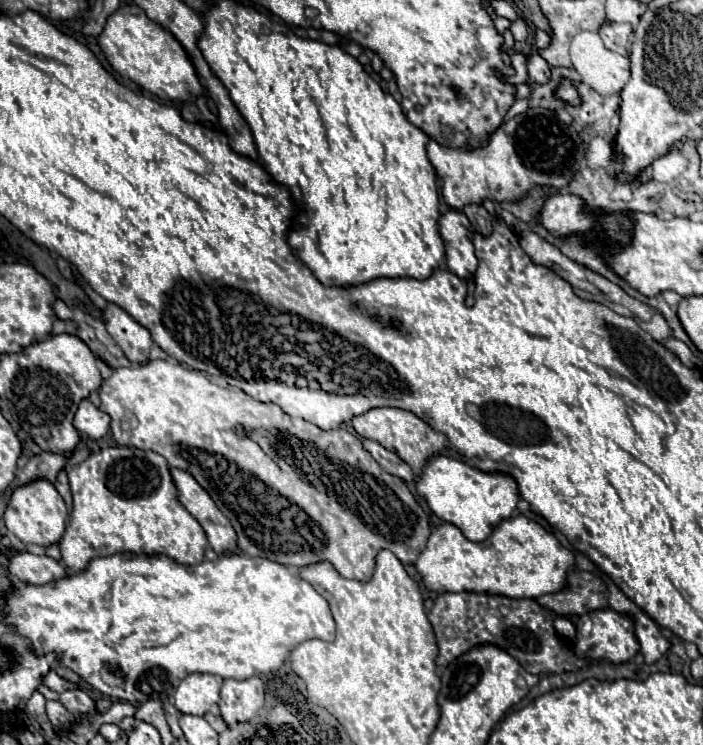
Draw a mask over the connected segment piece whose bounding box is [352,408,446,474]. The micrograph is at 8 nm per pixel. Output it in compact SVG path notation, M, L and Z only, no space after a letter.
M372 408L372 410L364 412L362 416L352 418L352 426L362 438L376 440L386 450L396 452L406 464L410 464L410 468L416 474L424 468L424 464L426 464L426 460L430 460L430 456L436 456L436 454L440 454L444 450L446 436L442 432L436 432L434 428L430 428L424 420L420 420L416 414L412 414L408 410L400 410L400 408Z

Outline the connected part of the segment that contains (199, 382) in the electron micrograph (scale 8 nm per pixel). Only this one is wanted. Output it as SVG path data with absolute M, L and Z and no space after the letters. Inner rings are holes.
M148 360L146 364L140 364L140 366L112 368L112 376L100 384L98 394L100 394L100 410L106 412L112 418L110 430L112 430L114 440L118 444L126 444L126 446L132 444L140 450L152 450L152 452L164 456L172 468L180 468L184 472L190 472L196 478L196 482L212 496L212 500L222 510L222 514L232 522L232 526L238 534L238 548L248 556L262 556L262 558L274 560L278 564L298 566L298 568L306 566L306 564L320 562L320 560L328 560L328 562L334 564L334 568L344 578L370 580L372 570L374 570L374 558L382 548L394 552L400 558L400 562L408 562L408 564L414 564L418 554L422 552L422 548L426 548L426 540L430 536L428 516L424 514L420 504L414 500L408 486L402 480L398 480L396 476L390 476L388 472L384 472L378 466L378 462L362 448L360 438L346 432L346 430L328 430L328 432L320 430L318 426L302 420L302 418L288 416L276 404L262 404L262 402L250 398L240 388L220 388L220 386L212 384L208 378L204 378L200 372L186 370L180 364L176 364L174 360ZM296 450L306 450L304 454L308 454L306 456L308 470L296 466Z

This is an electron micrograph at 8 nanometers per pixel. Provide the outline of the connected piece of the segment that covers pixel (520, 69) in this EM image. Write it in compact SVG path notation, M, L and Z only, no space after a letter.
M520 52L512 54L512 66L514 66L516 74L512 78L506 78L510 84L520 84L526 80L526 60L528 60L526 54L520 54Z

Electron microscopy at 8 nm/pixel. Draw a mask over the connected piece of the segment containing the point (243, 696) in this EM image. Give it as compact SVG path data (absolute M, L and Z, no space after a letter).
M258 676L246 680L224 680L218 706L228 726L252 720L264 706L264 682Z

